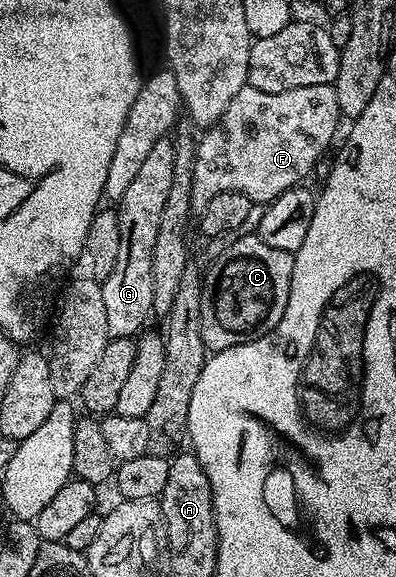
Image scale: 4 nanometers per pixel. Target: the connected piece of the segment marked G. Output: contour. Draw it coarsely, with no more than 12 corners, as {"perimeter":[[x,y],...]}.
{"perimeter":[[156,145],[117,200],[120,253],[101,280],[108,333],[154,310],[152,249],[174,145]]}

